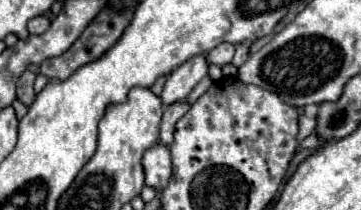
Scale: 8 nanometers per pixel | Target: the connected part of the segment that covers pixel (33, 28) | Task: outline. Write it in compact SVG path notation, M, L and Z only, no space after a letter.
M35 16L29 24L27 24L27 28L29 28L29 34L43 34L47 28L49 28L49 20L45 18L45 16Z

